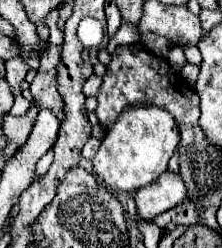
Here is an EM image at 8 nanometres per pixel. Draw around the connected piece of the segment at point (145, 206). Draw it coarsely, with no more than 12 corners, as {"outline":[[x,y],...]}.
{"outline":[[165,171],[135,193],[145,221],[173,209],[187,197],[179,173]]}

